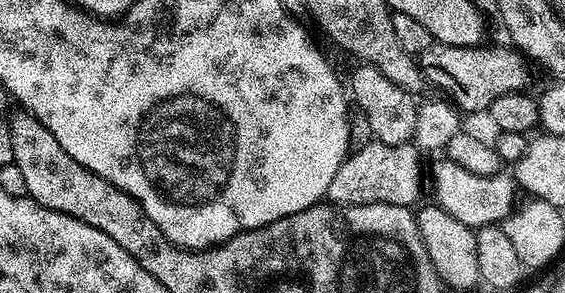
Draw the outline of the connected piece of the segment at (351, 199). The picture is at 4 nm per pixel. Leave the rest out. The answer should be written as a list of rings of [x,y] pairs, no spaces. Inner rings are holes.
[[[372,140],[363,150],[347,156],[340,171],[336,171],[332,183],[328,183],[326,197],[339,207],[372,203],[417,206],[423,200],[421,156],[423,154],[413,143],[389,145],[383,141]]]

